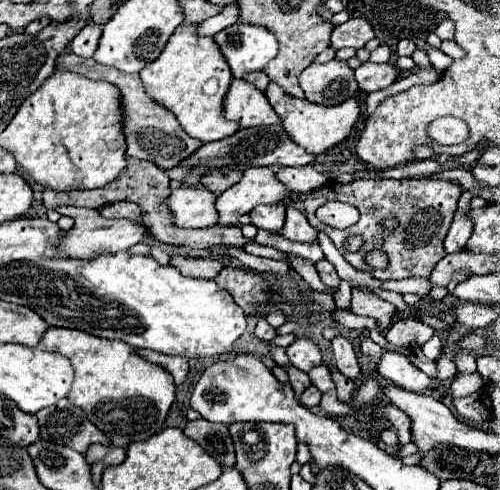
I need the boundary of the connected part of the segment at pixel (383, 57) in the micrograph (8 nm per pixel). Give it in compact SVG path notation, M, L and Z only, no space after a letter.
M379 45L373 53L371 53L371 61L373 63L387 63L391 59L393 51L387 47L387 45Z

